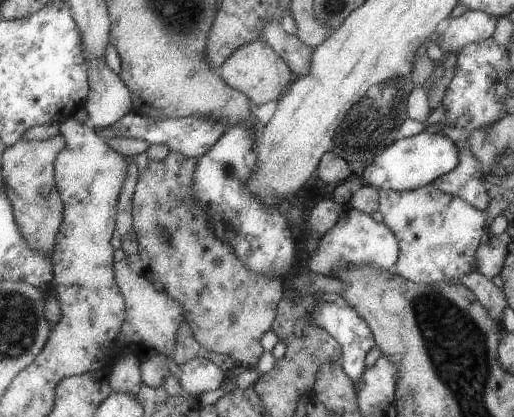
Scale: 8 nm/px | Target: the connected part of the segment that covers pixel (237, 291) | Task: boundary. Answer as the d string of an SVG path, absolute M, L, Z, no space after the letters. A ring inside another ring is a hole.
M170 150L164 159L149 160L139 174L131 195L132 227L139 251L138 262L131 268L182 307L182 314L194 339L206 351L230 357L238 366L255 368L263 352L262 337L270 330L276 305L283 297L282 279L248 271L232 249L214 237L203 205L192 195L191 183L197 158L182 156Z

